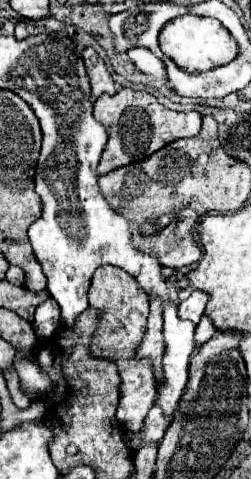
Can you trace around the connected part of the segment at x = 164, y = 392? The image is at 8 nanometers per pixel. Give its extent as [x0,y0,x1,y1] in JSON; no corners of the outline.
[154,304,194,414]

